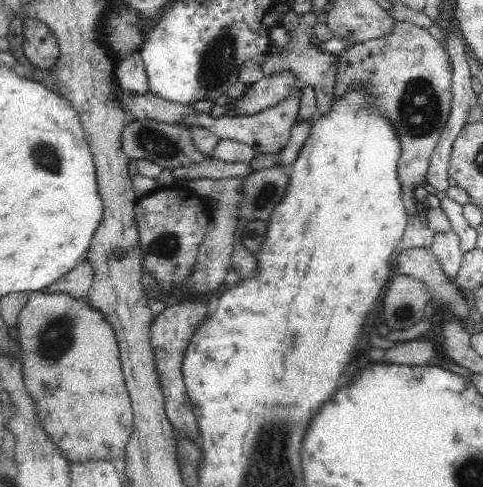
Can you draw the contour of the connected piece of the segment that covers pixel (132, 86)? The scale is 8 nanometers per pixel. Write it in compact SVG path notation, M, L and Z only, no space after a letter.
M138 52L117 60L113 74L119 89L130 96L143 96L151 91L149 75L147 75L145 63Z

